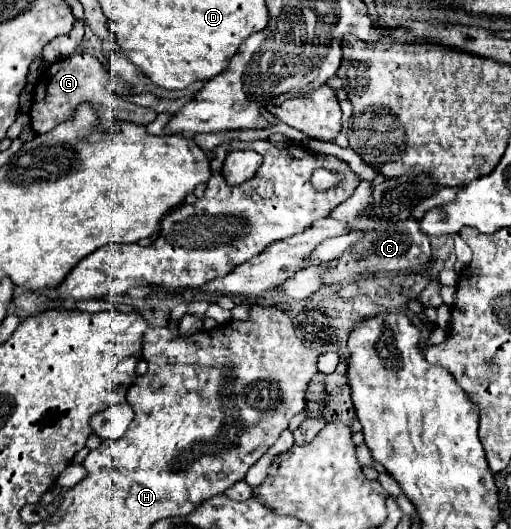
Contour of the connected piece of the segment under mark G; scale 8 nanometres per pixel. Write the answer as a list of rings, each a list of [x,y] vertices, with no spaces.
[[[72,53],[68,57],[62,57],[58,61],[54,61],[46,75],[40,77],[36,89],[34,89],[34,103],[32,103],[32,109],[30,109],[30,119],[32,119],[32,129],[36,133],[48,133],[52,131],[56,125],[60,125],[62,121],[68,121],[72,119],[72,115],[76,113],[78,105],[82,103],[90,103],[98,117],[100,117],[100,129],[102,131],[110,131],[112,125],[116,123],[122,123],[122,121],[128,121],[128,123],[136,123],[136,125],[148,125],[156,119],[156,111],[150,109],[150,107],[140,107],[140,105],[134,105],[130,103],[126,97],[130,95],[130,89],[124,87],[124,97],[118,97],[118,95],[112,95],[108,89],[106,89],[106,83],[114,79],[110,71],[106,71],[102,67],[102,63],[88,55],[88,53]]]

